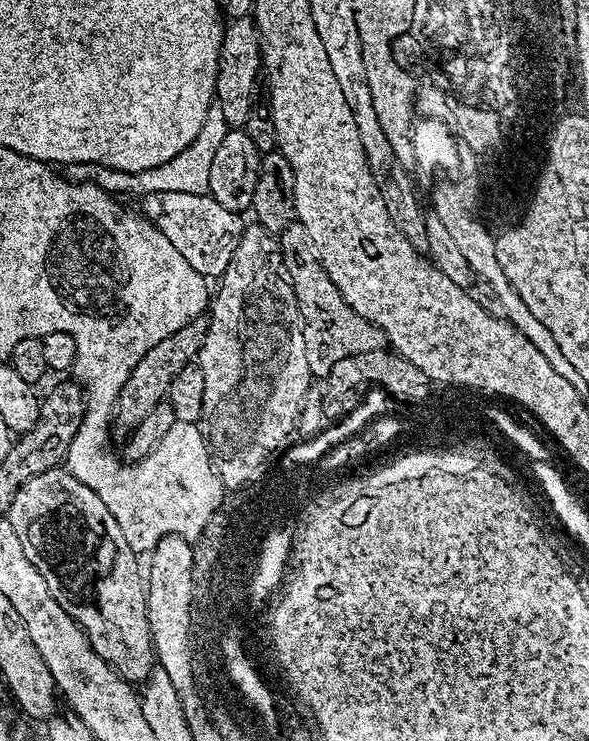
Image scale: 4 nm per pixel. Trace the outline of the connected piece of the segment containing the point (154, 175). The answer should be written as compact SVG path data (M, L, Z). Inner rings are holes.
M212 124L199 129L180 152L174 154L168 162L162 162L160 166L154 166L150 170L141 172L115 172L112 168L99 166L91 169L91 183L109 194L116 192L195 192L199 193L208 181L210 162L214 158L214 150L220 148L221 133L216 132ZM201 187L201 188L200 188Z

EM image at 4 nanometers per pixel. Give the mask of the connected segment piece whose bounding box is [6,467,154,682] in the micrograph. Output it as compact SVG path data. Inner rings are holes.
M59 467L38 474L14 493L6 522L14 530L18 542L22 542L22 554L30 558L30 566L34 566L34 570L42 576L42 582L46 582L50 598L54 598L54 602L58 602L58 606L62 606L62 610L66 610L69 618L84 632L93 651L125 681L147 681L154 668L154 649L147 627L142 626L142 588L136 585L133 557L122 547L113 527L107 526L110 524L109 517L105 509L98 506L95 492L81 491L79 500L72 493L77 488L72 475ZM89 522L98 522L103 529Z

